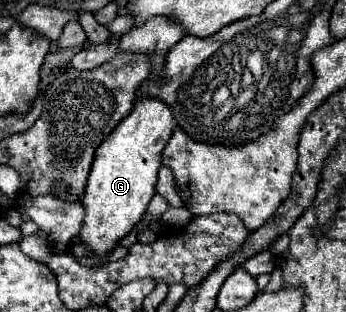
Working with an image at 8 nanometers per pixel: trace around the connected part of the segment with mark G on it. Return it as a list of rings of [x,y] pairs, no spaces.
[[[137,98],[135,110],[99,146],[85,186],[85,216],[79,230],[79,238],[89,248],[89,252],[107,256],[143,218],[147,204],[155,194],[161,152],[175,126],[177,122],[167,104],[157,98]]]

